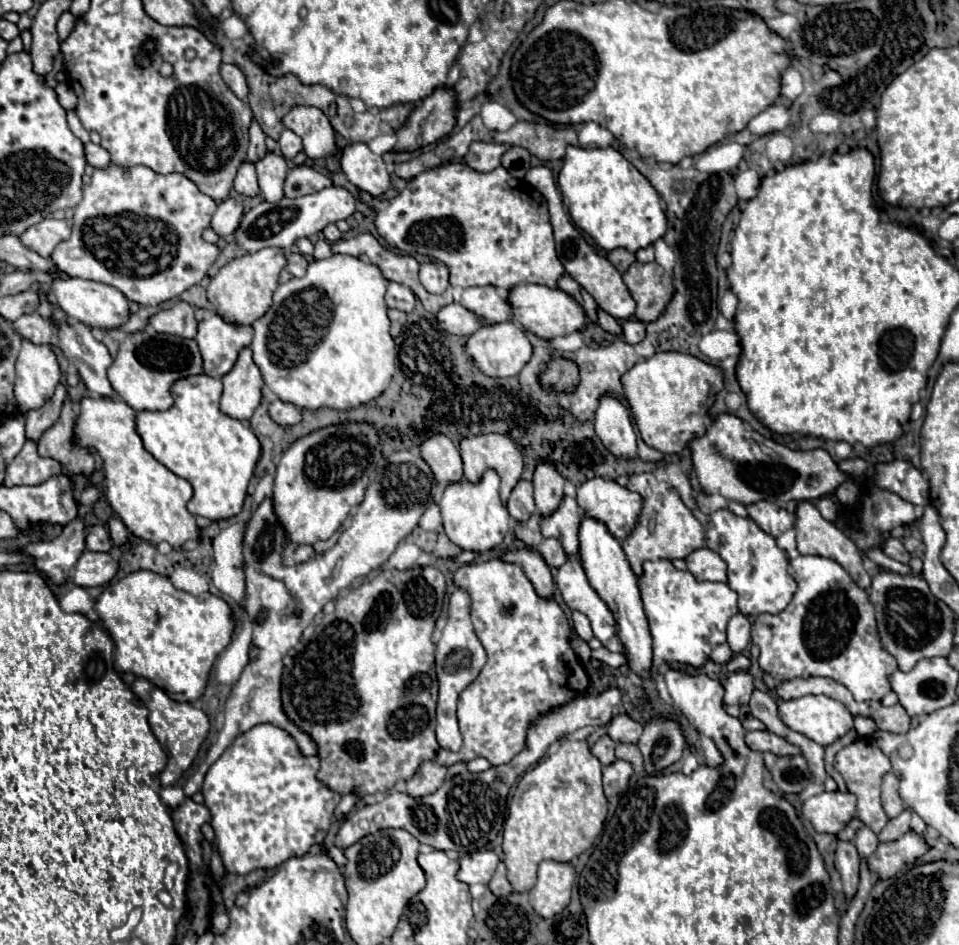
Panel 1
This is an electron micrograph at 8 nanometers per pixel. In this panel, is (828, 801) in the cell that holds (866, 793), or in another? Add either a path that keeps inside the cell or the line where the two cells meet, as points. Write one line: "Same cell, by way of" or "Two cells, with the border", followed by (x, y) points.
Two cells, with the border (848, 791), (857, 795), (857, 817)

